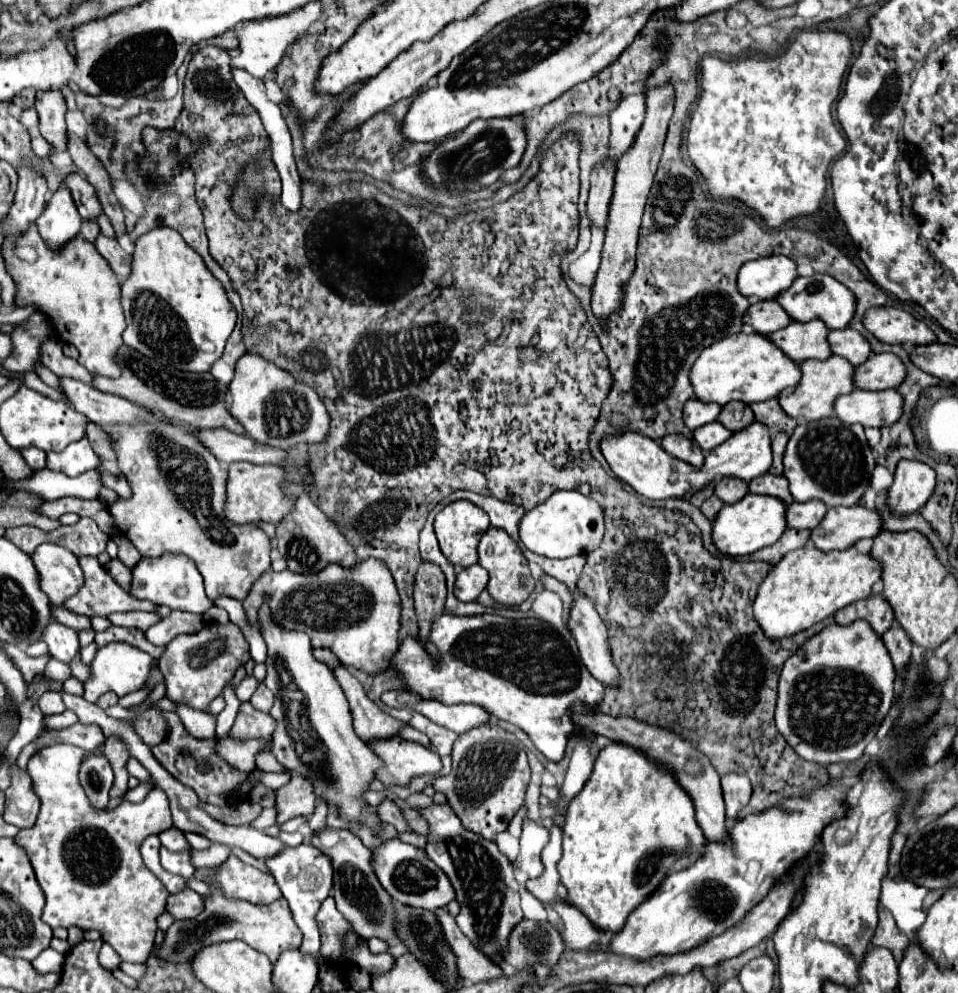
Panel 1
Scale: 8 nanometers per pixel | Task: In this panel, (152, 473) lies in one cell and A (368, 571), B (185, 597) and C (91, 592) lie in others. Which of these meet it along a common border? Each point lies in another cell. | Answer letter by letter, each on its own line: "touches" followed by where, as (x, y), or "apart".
A: touches (254, 582)
B: touches (195, 568)
C: apart

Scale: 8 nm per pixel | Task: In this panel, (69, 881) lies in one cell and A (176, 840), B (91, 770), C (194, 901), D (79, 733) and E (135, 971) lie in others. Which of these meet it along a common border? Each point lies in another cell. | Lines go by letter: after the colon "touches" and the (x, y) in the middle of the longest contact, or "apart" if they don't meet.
A: touches (164, 830)
B: touches (84, 790)
C: touches (166, 901)
D: touches (54, 744)
E: touches (133, 962)

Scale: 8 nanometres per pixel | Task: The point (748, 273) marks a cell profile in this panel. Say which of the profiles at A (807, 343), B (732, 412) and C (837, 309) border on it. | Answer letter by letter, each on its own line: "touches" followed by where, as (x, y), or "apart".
A: apart
B: apart
C: touches (787, 287)

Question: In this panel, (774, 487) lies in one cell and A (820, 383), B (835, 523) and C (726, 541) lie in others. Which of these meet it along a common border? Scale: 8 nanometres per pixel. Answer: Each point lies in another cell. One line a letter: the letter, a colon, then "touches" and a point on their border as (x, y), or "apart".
A: apart
B: apart
C: touches (769, 496)

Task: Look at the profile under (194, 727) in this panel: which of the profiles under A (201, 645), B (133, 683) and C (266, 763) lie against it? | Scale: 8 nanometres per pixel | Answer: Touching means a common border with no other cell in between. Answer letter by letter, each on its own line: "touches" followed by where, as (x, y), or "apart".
A: touches (192, 706)
B: apart
C: apart

